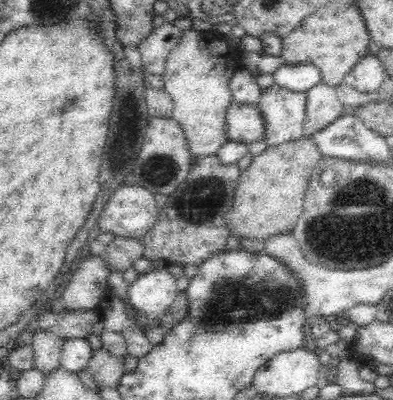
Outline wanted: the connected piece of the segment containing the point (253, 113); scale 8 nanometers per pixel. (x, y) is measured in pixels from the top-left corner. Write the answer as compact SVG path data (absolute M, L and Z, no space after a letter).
M233 101L227 112L228 138L246 145L265 139L266 123L257 105Z

